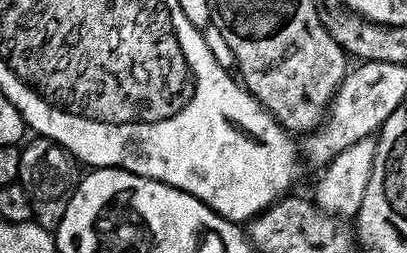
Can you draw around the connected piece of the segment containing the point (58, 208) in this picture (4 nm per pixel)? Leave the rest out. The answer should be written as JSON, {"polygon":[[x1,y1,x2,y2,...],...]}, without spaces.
{"polygon":[[35,136,31,139,21,148,19,182,30,195,34,221,40,227,53,232,61,223,62,215,74,195,74,189,80,183,82,169,76,156,52,139,44,136]]}

